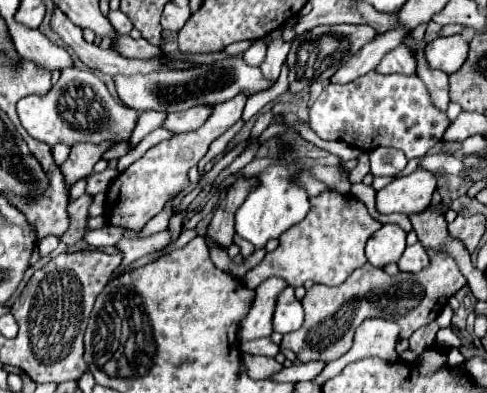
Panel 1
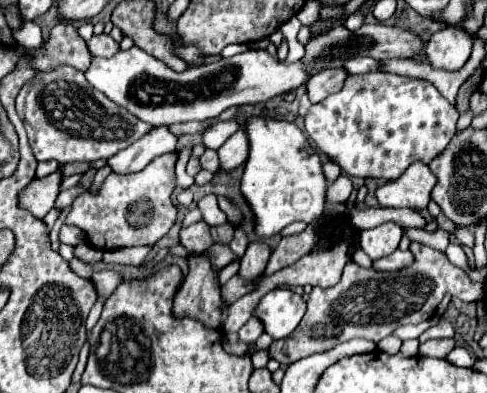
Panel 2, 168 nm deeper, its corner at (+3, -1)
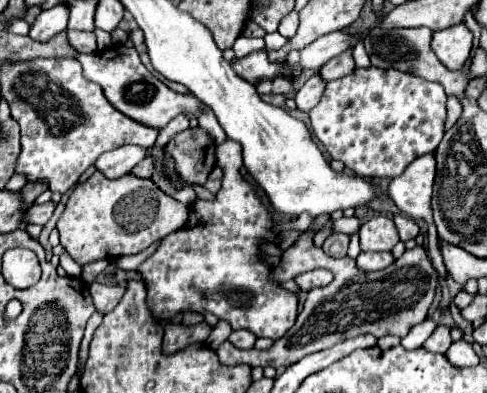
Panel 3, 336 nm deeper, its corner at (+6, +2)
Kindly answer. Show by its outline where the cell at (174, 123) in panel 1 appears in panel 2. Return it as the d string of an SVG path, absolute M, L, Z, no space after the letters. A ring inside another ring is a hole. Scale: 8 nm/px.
M160 126L148 132L144 140L138 140L136 144L132 144L132 148L126 148L124 152L118 152L116 156L108 158L106 164L116 174L140 172L144 166L150 164L150 160L168 152L174 152L176 144L178 144L178 138L172 136L166 126Z

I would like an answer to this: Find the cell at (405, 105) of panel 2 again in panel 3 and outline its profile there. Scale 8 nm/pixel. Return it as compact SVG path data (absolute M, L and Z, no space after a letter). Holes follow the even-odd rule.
M355 69L351 75L329 81L327 89L317 107L311 109L311 129L323 147L329 151L331 159L339 159L357 177L397 177L403 169L419 155L433 153L445 135L445 101L447 95L441 85L425 81L423 77L401 73L397 69Z

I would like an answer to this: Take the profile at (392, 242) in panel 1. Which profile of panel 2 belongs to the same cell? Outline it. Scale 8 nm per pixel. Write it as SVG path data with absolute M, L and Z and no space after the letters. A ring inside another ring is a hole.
M386 222L382 226L370 228L370 230L362 230L360 232L360 248L372 258L382 258L392 254L402 238L402 228L394 222Z

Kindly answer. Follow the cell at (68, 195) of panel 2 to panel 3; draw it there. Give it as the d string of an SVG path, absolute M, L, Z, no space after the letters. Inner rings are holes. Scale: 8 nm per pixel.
M53 201L43 203L43 205L35 205L35 207L31 207L31 209L29 209L29 213L25 215L25 221L45 225L45 223L51 219L51 215L53 215L53 211L55 211L55 207L57 207L57 203L53 203Z

